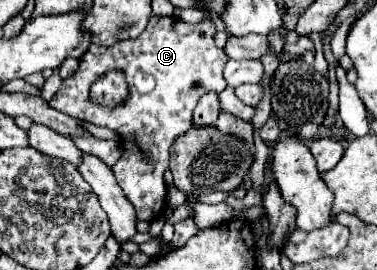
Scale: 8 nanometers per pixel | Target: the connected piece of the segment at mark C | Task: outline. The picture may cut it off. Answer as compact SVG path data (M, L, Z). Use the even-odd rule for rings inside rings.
M151 16L147 28L135 40L117 42L109 48L95 46L95 44L89 46L89 50L79 60L79 68L75 70L75 74L63 80L59 92L49 102L55 110L59 110L67 116L87 120L95 126L103 126L103 128L109 128L109 130L119 134L123 154L111 170L113 170L119 186L123 188L125 196L135 206L137 220L147 220L149 222L149 220L155 220L163 212L163 208L167 204L165 202L167 188L165 188L163 174L169 166L169 148L171 148L171 144L179 136L183 136L187 132L187 128L191 128L191 116L193 116L193 108L195 108L197 100L207 92L217 92L219 94L227 86L227 84L223 84L223 64L227 62L227 58L225 58L225 52L219 50L213 42L215 32L217 32L217 28L209 18L201 20L199 24L187 24L187 22L177 20L173 16ZM109 70L121 70L125 74L125 80L127 80L127 86L129 86L127 98L117 108L107 108L107 106L101 106L101 104L95 104L95 102L89 100L91 84Z

